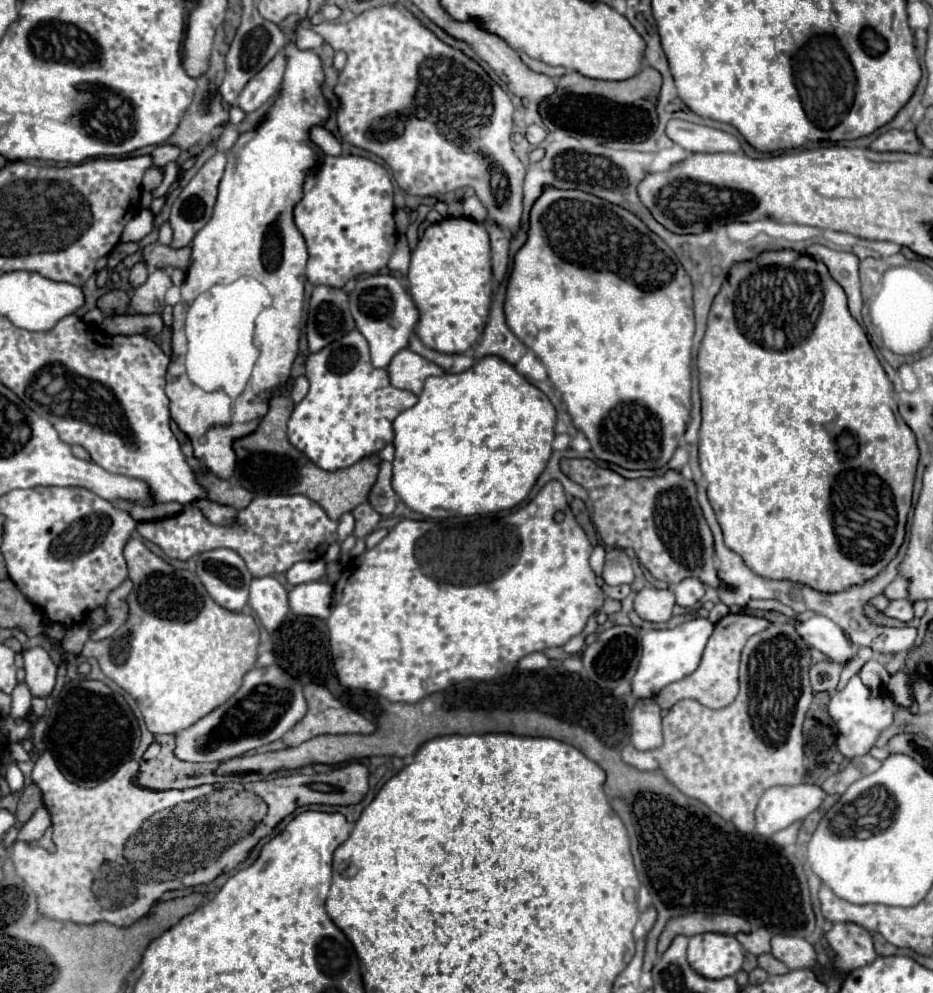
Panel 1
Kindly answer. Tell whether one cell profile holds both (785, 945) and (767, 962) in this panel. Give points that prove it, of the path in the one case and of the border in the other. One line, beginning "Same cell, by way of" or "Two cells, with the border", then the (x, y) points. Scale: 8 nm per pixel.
Two cells, with the border (771, 953), (773, 956), (775, 956), (777, 960), (780, 960), (781, 962), (783, 962), (783, 964), (786, 964), (788, 968)

